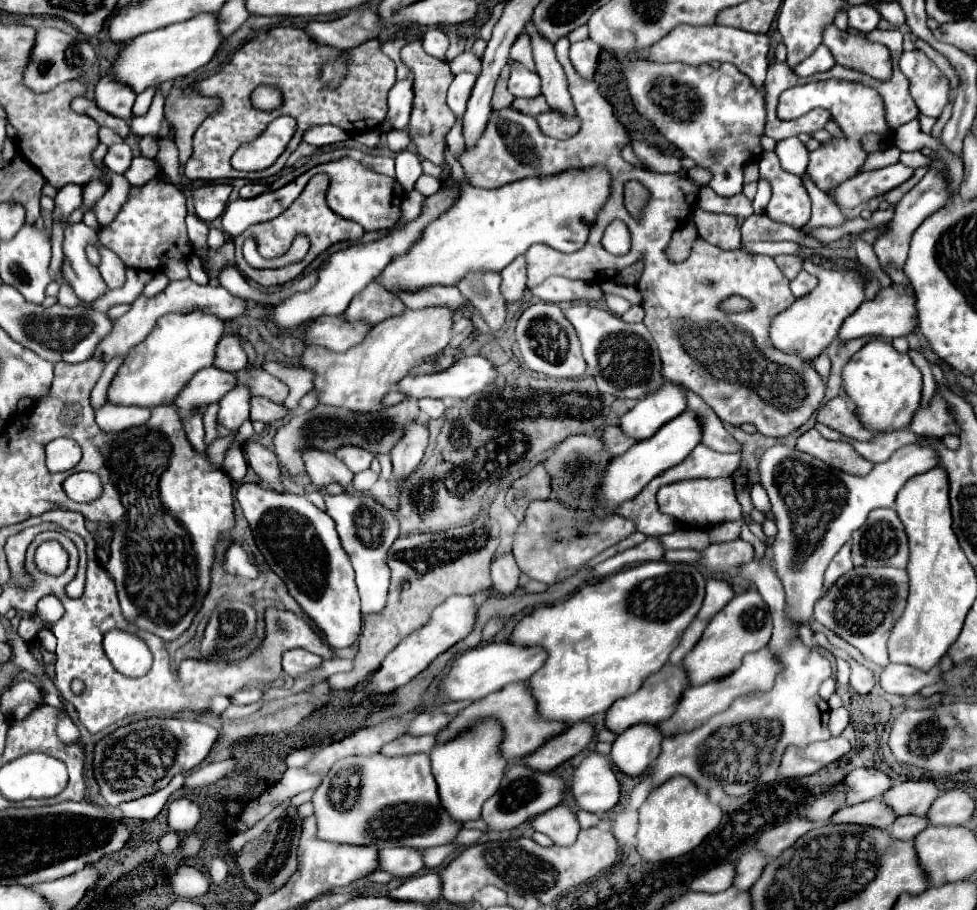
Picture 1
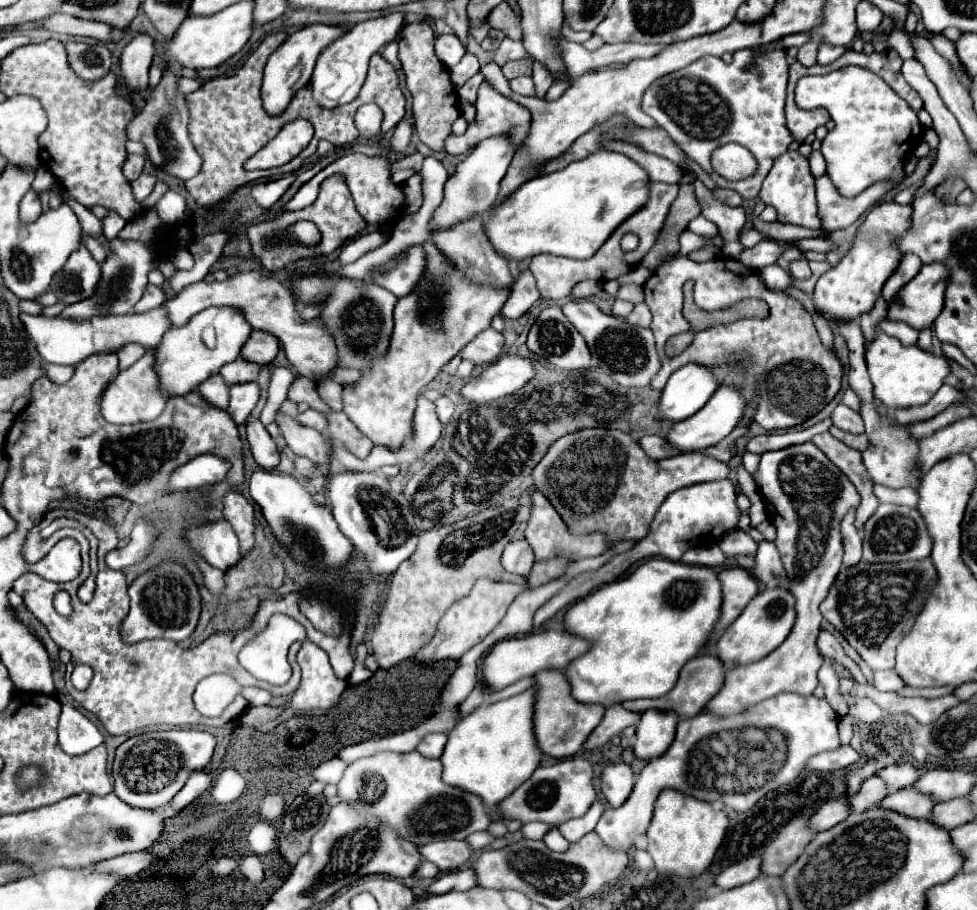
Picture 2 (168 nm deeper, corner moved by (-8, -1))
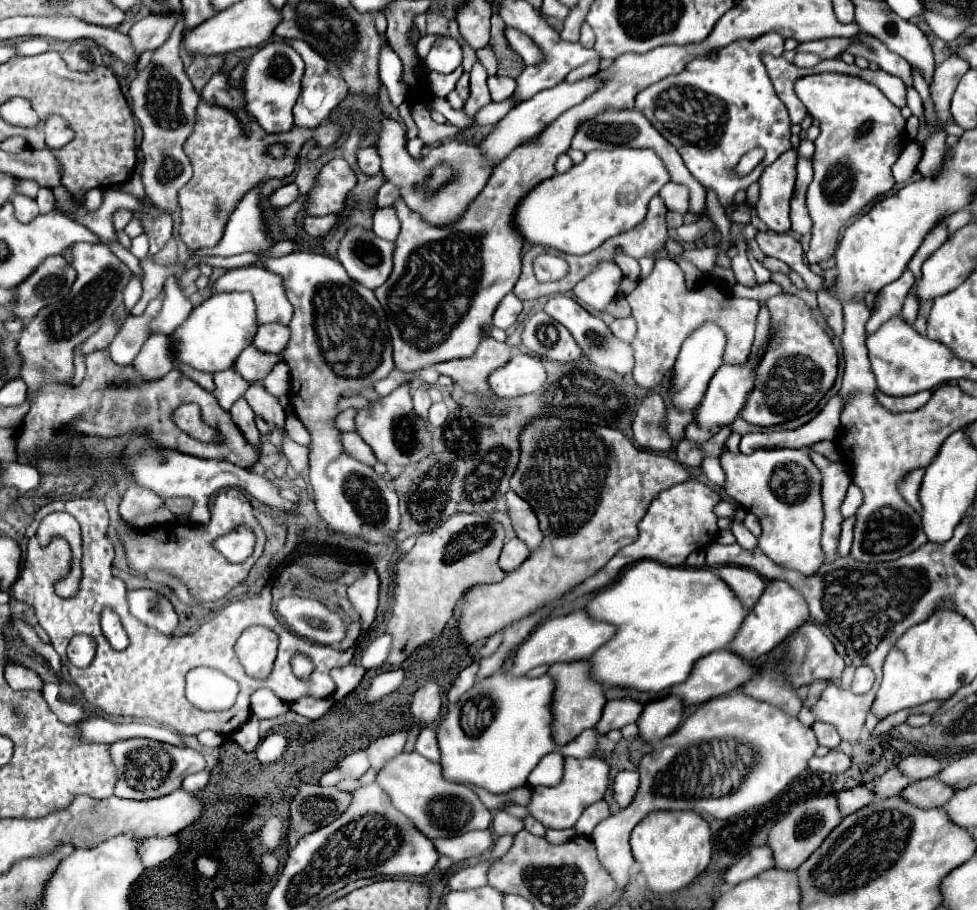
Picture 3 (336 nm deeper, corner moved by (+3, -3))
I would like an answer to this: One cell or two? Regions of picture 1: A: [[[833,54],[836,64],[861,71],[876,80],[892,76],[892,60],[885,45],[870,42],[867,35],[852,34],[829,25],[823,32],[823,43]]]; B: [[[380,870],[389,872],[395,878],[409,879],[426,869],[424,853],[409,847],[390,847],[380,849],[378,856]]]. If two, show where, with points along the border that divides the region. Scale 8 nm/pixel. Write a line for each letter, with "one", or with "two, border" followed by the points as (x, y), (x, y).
A: one
B: one

